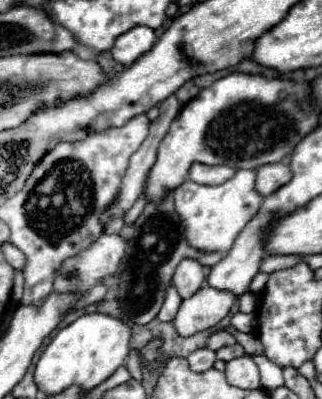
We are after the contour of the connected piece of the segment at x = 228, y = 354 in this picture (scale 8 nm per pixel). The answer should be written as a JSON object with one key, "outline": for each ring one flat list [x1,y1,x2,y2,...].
{"outline":[[235,344,235,346,225,346,225,348,217,350,217,358,223,360,223,362,229,362,229,360,233,360,233,358,237,358,237,356,243,356,243,352,245,352,245,350,243,350,239,344]]}

